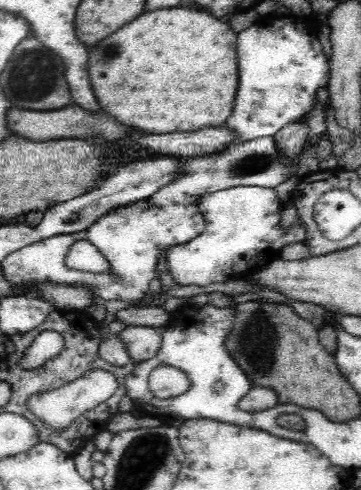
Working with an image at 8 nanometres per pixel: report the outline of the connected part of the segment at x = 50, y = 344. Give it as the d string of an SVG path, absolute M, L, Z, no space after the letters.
M42 332L38 338L32 340L32 344L26 348L26 352L20 358L22 370L38 370L46 364L46 360L52 360L64 350L64 338L56 332Z

